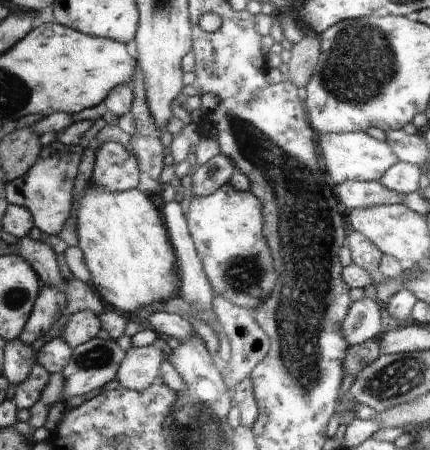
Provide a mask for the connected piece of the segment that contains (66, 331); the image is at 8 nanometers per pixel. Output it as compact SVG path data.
M81 310L69 316L63 329L62 338L73 350L97 337L97 333L101 329L101 322L97 315L89 310Z

